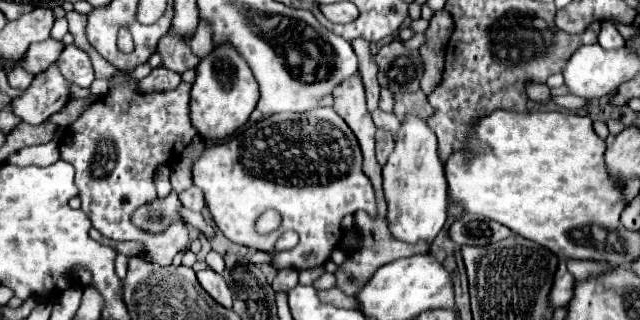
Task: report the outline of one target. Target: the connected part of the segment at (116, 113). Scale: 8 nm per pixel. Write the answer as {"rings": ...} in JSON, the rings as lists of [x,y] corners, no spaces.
{"rings":[[[131,78],[125,84],[111,86],[109,94],[103,100],[93,102],[91,108],[87,108],[87,112],[83,112],[83,116],[79,116],[79,120],[75,120],[65,130],[59,142],[61,158],[73,164],[75,168],[75,184],[79,188],[79,196],[83,202],[81,210],[87,214],[91,224],[103,236],[113,240],[141,240],[145,244],[143,252],[153,254],[153,264],[159,264],[159,266],[169,266],[173,256],[189,244],[187,224],[175,222],[167,230],[159,234],[151,234],[137,228],[131,222],[131,214],[135,212],[135,208],[149,204],[157,198],[155,184],[153,184],[155,170],[163,164],[173,164],[183,152],[183,148],[197,134],[189,118],[189,92],[191,92],[191,84],[187,82],[181,82],[175,90],[167,90],[167,92],[139,92],[139,80]]]}

